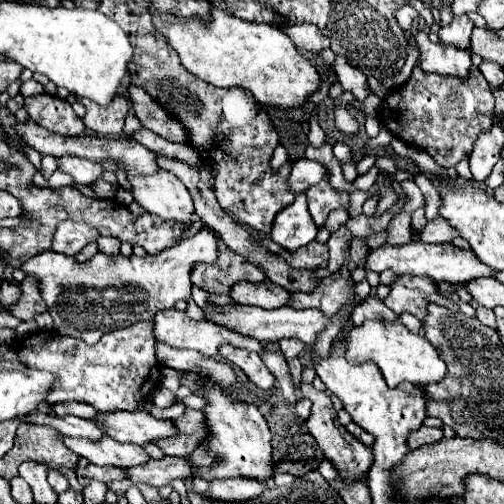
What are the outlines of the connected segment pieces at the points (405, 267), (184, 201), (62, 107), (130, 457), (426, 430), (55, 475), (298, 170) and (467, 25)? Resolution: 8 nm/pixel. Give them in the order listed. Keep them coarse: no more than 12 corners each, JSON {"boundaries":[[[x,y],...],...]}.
{"boundaries":[[[453,244],[367,250],[363,268],[461,284],[493,270]],[[167,170],[129,178],[149,214],[193,222],[185,184]],[[25,96],[29,120],[59,136],[85,132],[67,100]],[[109,436],[99,442],[69,438],[75,454],[97,466],[127,469],[151,456],[137,444],[121,444]],[[421,426],[409,436],[409,448],[443,440],[443,428]],[[49,470],[49,484],[57,494],[69,488],[59,470]],[[299,158],[289,188],[301,194],[325,176],[323,164]],[[463,14],[441,26],[439,40],[467,48],[473,22]]]}

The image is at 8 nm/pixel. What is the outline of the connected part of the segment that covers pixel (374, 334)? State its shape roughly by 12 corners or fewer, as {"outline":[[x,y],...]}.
{"outline":[[367,320],[349,362],[373,360],[387,382],[441,382],[447,364],[399,320]]}

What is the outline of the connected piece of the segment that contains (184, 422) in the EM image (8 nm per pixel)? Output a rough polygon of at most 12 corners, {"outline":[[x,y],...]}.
{"outline":[[187,408],[179,436],[157,442],[167,456],[189,456],[209,436],[205,414]]}

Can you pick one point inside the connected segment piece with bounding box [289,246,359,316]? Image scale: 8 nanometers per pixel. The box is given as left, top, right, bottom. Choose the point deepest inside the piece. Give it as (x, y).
(335, 291)

